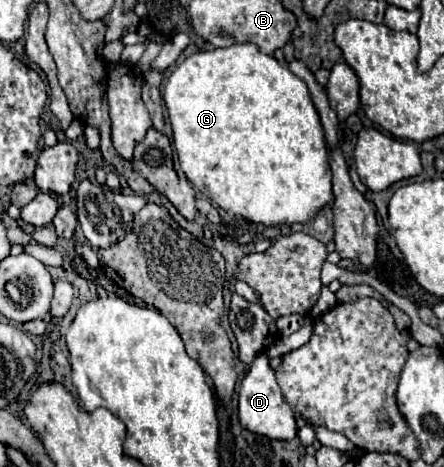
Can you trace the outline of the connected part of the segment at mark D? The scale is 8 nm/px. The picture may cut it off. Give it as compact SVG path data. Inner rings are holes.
M261 353L253 361L249 373L241 381L241 389L239 389L239 421L251 433L265 435L269 439L289 441L289 439L293 439L297 435L297 423L295 423L293 411L291 411L291 407L285 403L285 399L281 395L281 387L277 385L275 373L269 367L269 357L265 353Z

